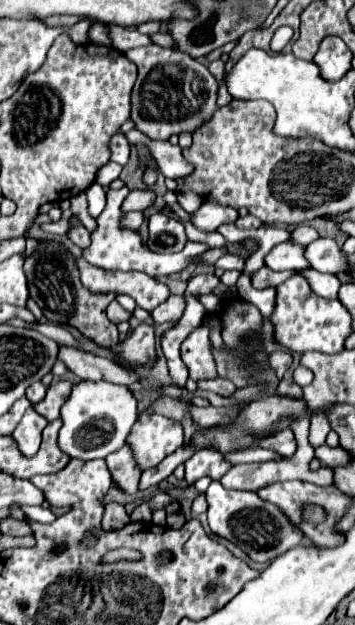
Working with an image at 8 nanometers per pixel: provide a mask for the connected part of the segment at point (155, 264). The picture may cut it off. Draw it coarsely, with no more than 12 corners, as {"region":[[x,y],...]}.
{"region":[[108,188],[82,256],[104,270],[154,278],[184,270],[208,244],[156,254],[138,230],[122,226],[128,188]]}

